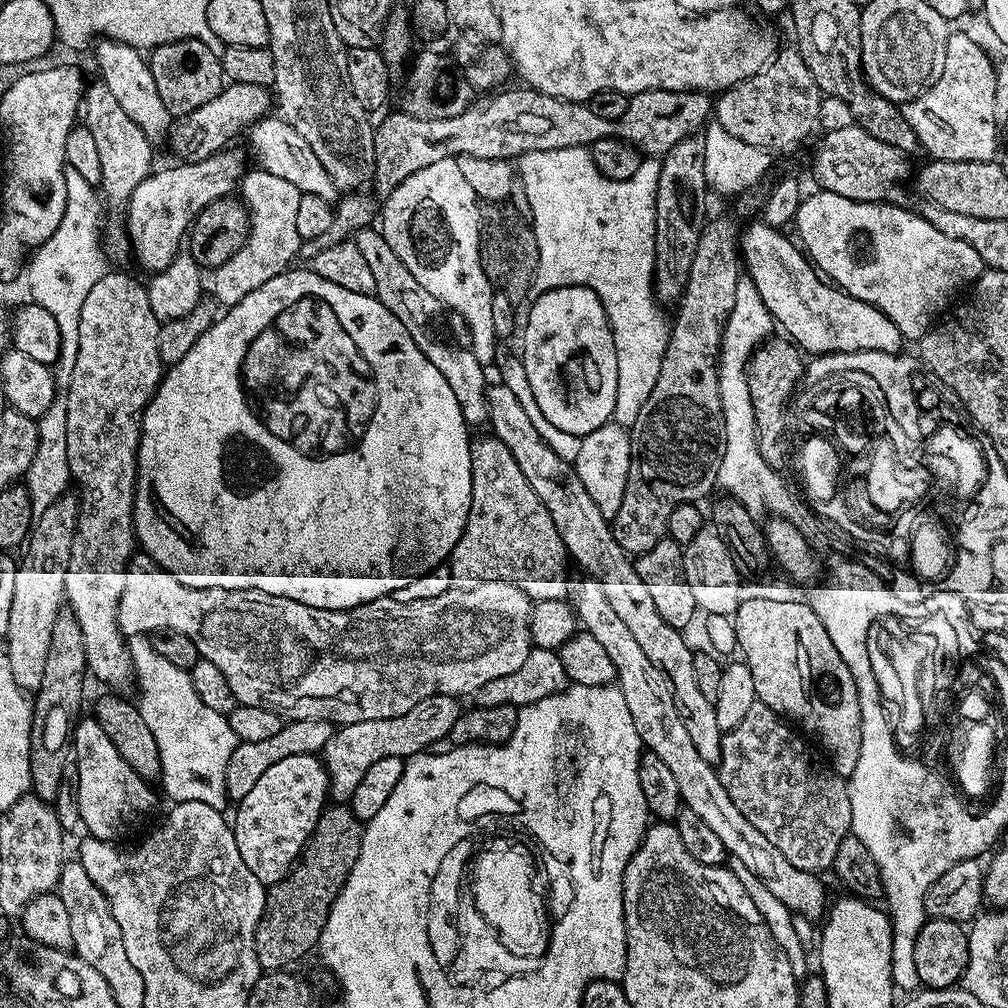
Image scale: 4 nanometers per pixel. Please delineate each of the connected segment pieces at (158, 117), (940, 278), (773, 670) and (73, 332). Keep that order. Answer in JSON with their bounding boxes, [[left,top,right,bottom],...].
[[94,39,174,142],[794,190,986,342],[734,596,862,778],[26,167,106,390]]

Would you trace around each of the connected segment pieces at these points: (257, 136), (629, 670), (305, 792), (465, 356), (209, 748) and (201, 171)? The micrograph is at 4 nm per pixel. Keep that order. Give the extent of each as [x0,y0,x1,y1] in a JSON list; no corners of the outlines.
[[247,118,338,202],[568,578,830,921],[232,754,329,884],[354,226,488,426],[126,635,238,809],[126,151,246,274]]

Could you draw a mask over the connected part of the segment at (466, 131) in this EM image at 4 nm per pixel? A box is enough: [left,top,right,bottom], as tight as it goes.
[372,86,714,198]

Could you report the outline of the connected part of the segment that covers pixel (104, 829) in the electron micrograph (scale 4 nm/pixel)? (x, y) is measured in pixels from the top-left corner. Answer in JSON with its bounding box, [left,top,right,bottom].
[74,718,156,841]

